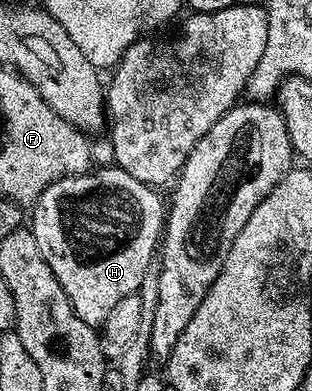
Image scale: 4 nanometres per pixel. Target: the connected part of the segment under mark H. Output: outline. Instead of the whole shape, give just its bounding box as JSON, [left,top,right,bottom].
[29,166,165,327]

